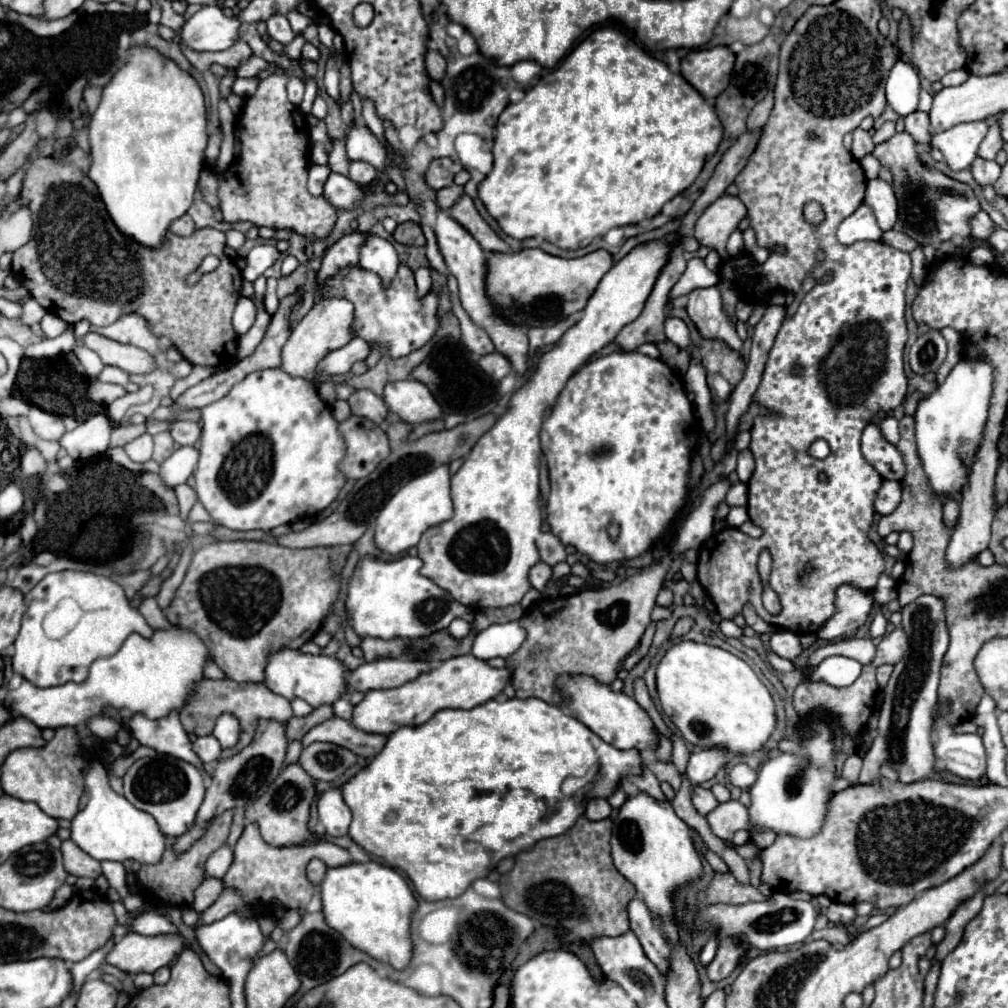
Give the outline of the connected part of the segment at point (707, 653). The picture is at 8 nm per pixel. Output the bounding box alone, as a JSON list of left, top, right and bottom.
[656,639,776,755]

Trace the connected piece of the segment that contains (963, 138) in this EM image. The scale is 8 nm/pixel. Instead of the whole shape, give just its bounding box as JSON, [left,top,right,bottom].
[930,121,988,171]

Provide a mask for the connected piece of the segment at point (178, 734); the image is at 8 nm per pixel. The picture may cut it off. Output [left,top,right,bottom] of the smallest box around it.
[126,711,208,779]

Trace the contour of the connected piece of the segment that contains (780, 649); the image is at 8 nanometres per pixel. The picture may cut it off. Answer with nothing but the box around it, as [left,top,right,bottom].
[770,631,802,661]

